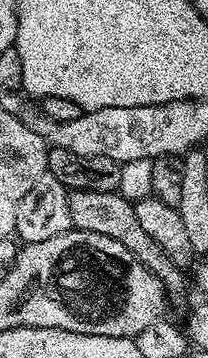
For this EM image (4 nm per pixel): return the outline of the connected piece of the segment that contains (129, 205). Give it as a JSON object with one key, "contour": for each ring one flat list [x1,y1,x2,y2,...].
{"contour":[[75,189,68,199,68,211,72,215,73,228,96,231,96,235,108,235,108,239,116,239,116,243,124,243,124,247,128,247,128,251,132,251,132,255,136,255,136,259,140,259,140,263,144,263,144,267,148,267,148,271,152,271,152,275,160,279,171,302,178,301,185,295,186,277,182,274,183,266,173,261,164,251,164,247,160,247,156,239,151,239,145,233,144,227,140,227,140,222,136,219,134,202,124,199,117,191,109,193]]}

